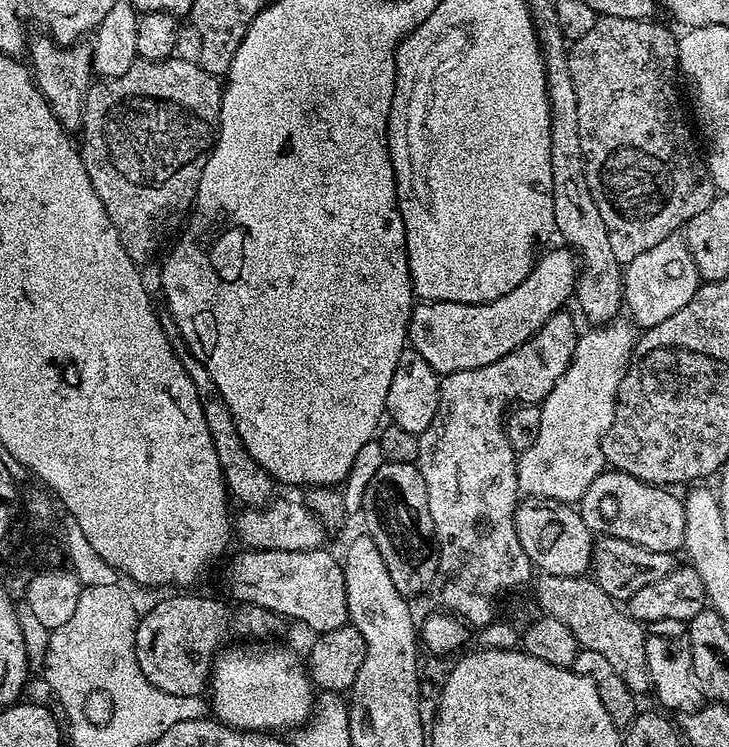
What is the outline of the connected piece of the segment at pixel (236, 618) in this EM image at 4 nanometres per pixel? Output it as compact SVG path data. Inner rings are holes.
M172 594L160 600L136 622L136 657L142 674L158 690L178 697L200 696L209 687L214 661L232 636L232 628L240 636L264 640L279 630L281 617L264 608L240 606L233 614L220 600L192 594Z

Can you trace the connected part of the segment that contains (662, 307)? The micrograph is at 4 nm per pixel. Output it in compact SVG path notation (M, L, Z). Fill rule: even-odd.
M683 235L662 238L658 246L646 250L634 258L634 262L623 265L624 301L623 307L637 329L647 330L666 322L670 314L678 314L702 283L698 274L698 266L694 266L694 258L690 254L688 244Z

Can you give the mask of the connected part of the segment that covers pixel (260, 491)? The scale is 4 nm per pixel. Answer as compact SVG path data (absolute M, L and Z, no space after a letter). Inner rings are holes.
M165 315L162 320L164 333L170 342L170 346L176 351L176 356L182 362L186 374L194 382L194 390L198 390L198 402L202 402L202 415L206 417L206 427L210 429L210 438L214 442L214 451L218 454L218 466L222 466L224 483L228 486L228 491L233 497L236 496L244 506L264 506L273 499L272 488L274 481L254 458L250 458L250 450L242 442L242 434L238 434L238 426L234 426L234 414L230 414L230 406L226 406L226 398L218 394L218 386L214 386L214 378L210 378L210 373L206 371L206 366L194 358L194 354L188 349L188 343L180 336L178 326L174 318Z

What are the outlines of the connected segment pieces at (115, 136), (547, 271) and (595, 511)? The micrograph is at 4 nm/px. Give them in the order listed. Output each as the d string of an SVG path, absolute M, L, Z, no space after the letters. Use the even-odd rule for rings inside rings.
M137 59L135 64L130 66L120 77L93 83L84 103L84 122L81 124L78 133L78 147L86 174L90 174L90 182L94 186L98 198L102 202L102 206L106 206L106 214L110 214L110 222L114 222L114 230L118 230L118 238L122 242L126 254L130 254L130 258L138 266L144 266L147 260L154 259L156 255L159 257L165 251L169 241L181 231L186 217L192 211L192 205L196 203L198 182L202 182L202 170L206 170L206 162L212 157L212 150L216 147L216 137L220 131L220 111L222 110L222 98L224 97L221 81L217 77L211 76L204 68L201 68L195 59L176 59Z
M567 246L552 248L541 255L532 265L532 273L510 294L498 298L489 304L463 304L462 302L420 302L415 305L408 323L408 344L411 351L422 354L426 362L438 374L450 372L469 372L482 366L490 366L490 362L498 362L506 354L522 346L527 340L545 324L546 321L565 307L567 300L573 299L576 290L578 273L578 259L576 253Z
M605 470L598 474L598 478L594 478L594 482L590 482L586 494L578 502L578 511L582 522L586 522L593 534L622 538L626 542L634 542L634 546L646 546L646 550L676 554L683 549L686 538L686 510L683 499L672 492L675 491L647 484L625 472Z

